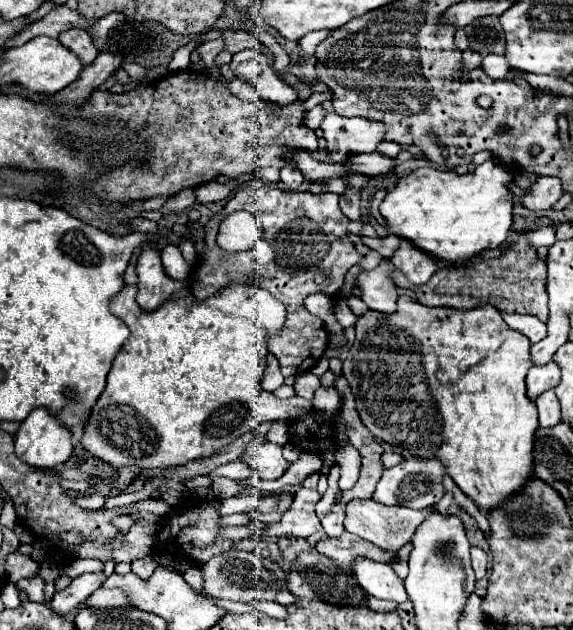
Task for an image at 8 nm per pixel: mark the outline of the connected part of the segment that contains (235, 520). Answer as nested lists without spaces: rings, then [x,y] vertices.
[[[235,513],[228,516],[223,516],[221,521],[224,526],[242,526],[250,522],[250,518],[245,513]]]

